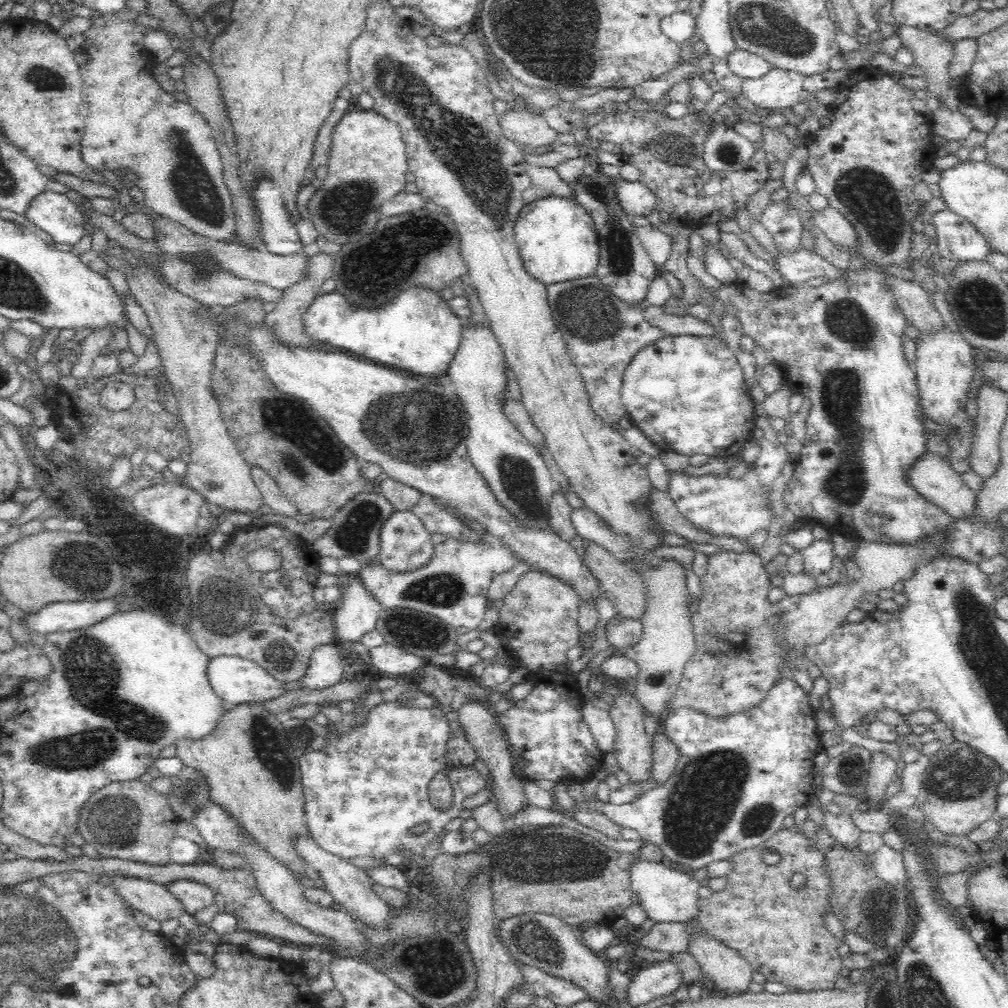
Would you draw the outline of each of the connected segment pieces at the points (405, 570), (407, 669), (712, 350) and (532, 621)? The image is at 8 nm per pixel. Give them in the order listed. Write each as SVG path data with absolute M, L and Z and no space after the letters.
M410 509L404 511L394 511L384 523L381 530L381 551L379 556L379 564L390 573L398 575L407 575L424 568L428 563L432 562L435 555L435 544L430 539L431 532L426 530L424 523Z
M390 643L372 647L369 652L372 660L372 671L388 677L410 674L416 668L420 668L423 661L426 661L423 657L410 654Z
M670 335L644 352L638 352L625 370L622 400L634 426L638 427L660 452L678 452L684 456L706 454L714 458L742 456L744 444L753 440L756 402L738 360L722 339Z
M540 572L521 574L514 588L503 598L495 629L502 638L512 669L524 666L529 674L550 676L551 672L566 670L568 650L578 642L578 597L568 585Z

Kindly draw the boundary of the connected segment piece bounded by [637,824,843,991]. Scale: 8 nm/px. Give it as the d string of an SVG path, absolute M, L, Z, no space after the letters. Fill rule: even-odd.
M800 826L783 828L764 843L753 848L734 852L726 861L730 865L728 874L724 876L724 888L718 892L711 892L708 898L699 898L700 914L696 922L688 923L656 923L648 934L637 944L663 954L688 953L689 946L700 937L714 939L724 944L724 947L736 951L752 971L763 974L767 982L780 982L781 984L803 988L803 990L816 991L832 989L839 971L843 968L842 958L838 955L839 942L828 931L828 918L833 914L831 896L833 895L833 880L829 872L830 863L827 853L818 851L818 844L812 838L806 838ZM775 848L781 855L781 861L774 866L768 866L761 858L762 850ZM796 872L807 877L807 883L802 890L789 886L789 877Z

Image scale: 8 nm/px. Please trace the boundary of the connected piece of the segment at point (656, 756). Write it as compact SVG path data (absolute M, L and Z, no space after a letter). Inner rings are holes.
M658 731L651 738L650 749L653 757L652 777L656 784L664 784L675 772L679 753L668 738Z

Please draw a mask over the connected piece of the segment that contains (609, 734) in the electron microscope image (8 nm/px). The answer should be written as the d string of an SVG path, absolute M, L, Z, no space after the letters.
M589 701L584 704L581 716L589 727L598 749L604 754L608 753L612 748L615 736L610 712L595 708Z

